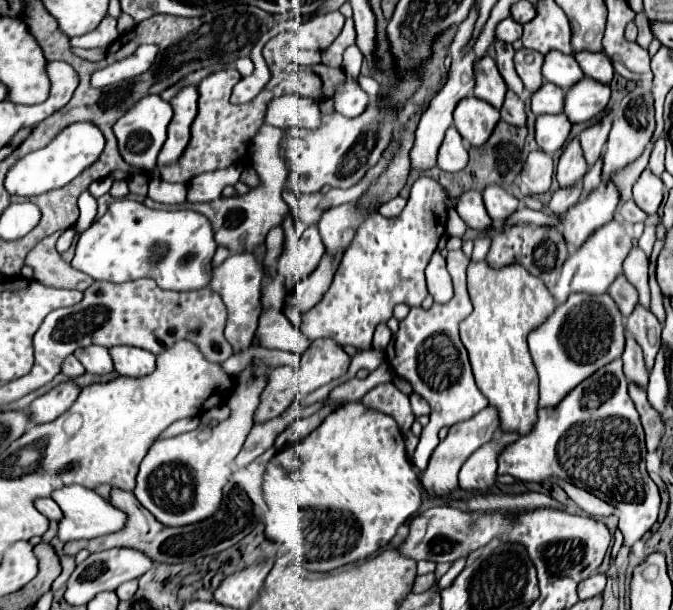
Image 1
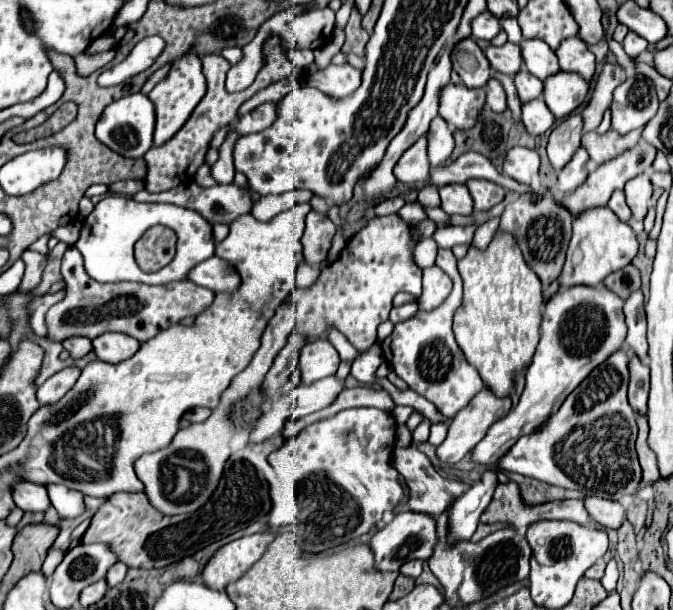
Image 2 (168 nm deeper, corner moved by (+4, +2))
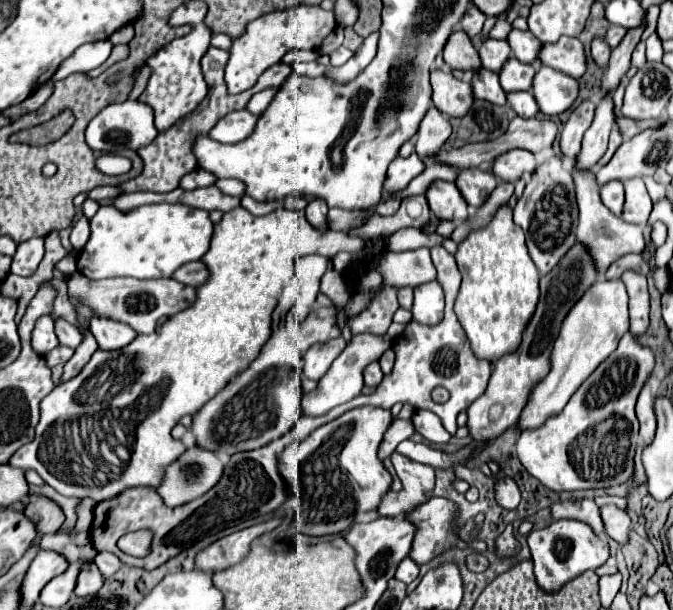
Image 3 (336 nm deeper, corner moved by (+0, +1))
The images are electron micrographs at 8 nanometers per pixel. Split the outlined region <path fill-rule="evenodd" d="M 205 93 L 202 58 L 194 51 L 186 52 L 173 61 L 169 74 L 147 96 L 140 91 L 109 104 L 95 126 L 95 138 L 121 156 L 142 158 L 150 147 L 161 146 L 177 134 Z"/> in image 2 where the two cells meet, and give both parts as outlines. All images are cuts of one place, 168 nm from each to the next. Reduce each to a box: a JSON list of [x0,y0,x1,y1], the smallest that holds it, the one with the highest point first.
[[147,51,206,146],[95,91,155,158]]

